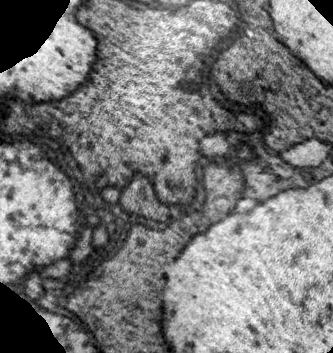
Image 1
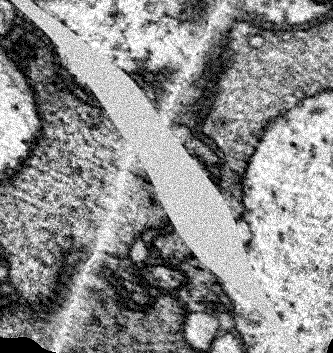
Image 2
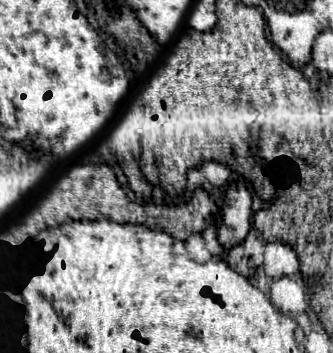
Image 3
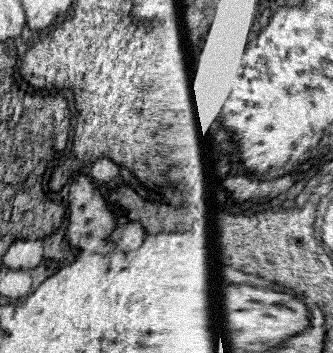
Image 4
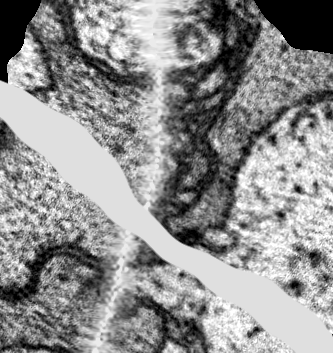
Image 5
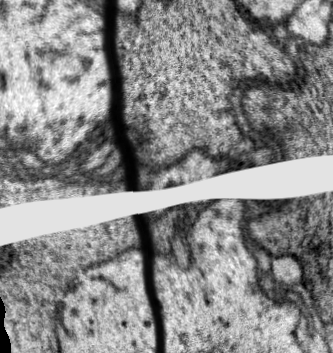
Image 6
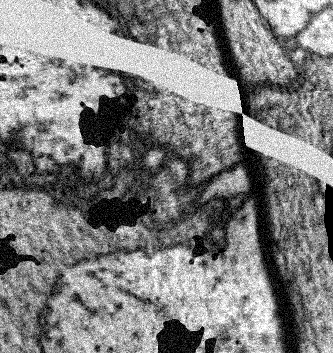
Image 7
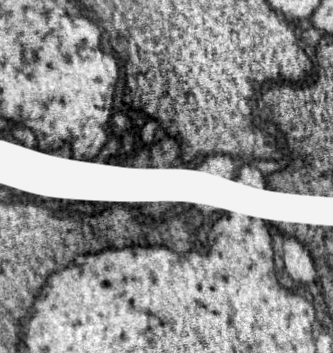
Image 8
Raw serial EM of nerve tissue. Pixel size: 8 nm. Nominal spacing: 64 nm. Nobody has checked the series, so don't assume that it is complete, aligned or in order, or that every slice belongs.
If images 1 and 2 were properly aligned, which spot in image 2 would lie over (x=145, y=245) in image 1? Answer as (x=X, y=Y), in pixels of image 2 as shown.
(x=226, y=130)

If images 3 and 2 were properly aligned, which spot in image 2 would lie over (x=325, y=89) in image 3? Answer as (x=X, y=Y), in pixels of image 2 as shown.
(x=13, y=305)

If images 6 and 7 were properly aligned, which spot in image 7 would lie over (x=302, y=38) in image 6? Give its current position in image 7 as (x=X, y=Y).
(x=311, y=53)

